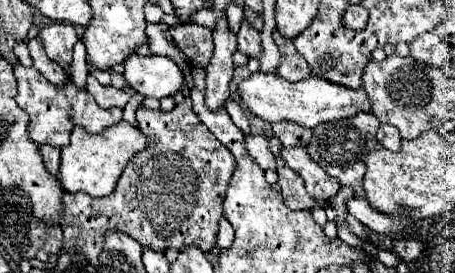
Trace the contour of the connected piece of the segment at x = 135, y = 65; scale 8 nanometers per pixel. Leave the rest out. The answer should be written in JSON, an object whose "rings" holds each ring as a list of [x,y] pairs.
{"rings":[[[131,54],[123,62],[123,76],[131,88],[143,96],[165,98],[173,96],[183,86],[179,66],[167,56]]]}

